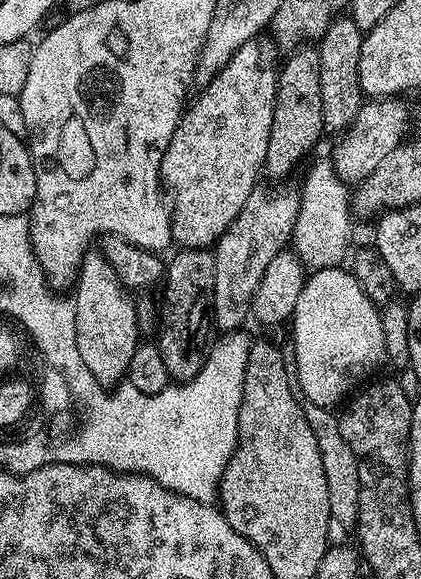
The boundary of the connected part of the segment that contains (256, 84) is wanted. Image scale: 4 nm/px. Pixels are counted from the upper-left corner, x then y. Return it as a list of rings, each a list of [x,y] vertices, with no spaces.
[[[258,37],[247,41],[247,45],[237,50],[231,61],[227,61],[227,65],[215,73],[212,81],[200,88],[197,100],[194,103],[192,100],[181,112],[171,145],[161,156],[161,181],[164,190],[171,196],[173,243],[178,248],[212,248],[231,221],[239,217],[239,209],[247,205],[247,197],[251,197],[254,187],[258,186],[257,174],[262,174],[267,157],[267,141],[271,141],[278,70],[279,51],[272,38]]]

